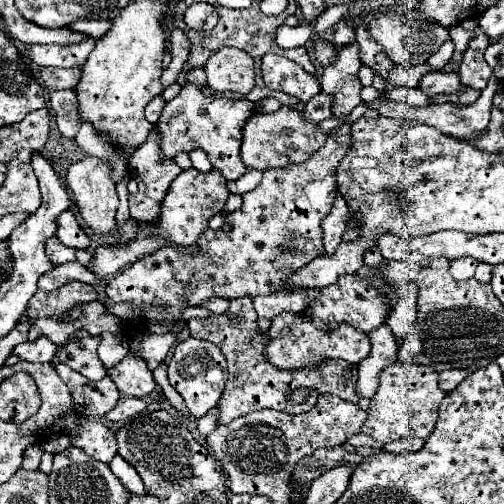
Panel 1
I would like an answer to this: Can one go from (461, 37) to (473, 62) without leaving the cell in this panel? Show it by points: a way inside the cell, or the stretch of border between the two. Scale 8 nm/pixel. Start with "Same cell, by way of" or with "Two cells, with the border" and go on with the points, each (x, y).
Two cells, with the border (459, 67), (467, 48), (469, 48), (470, 41), (475, 37), (472, 31)

